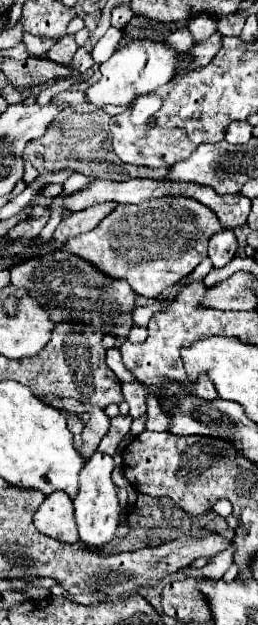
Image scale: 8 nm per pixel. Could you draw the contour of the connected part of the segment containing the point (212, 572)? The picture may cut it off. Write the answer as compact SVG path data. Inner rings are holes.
M232 543L225 551L212 557L208 564L202 568L189 568L189 575L193 577L207 577L211 579L220 579L229 569L233 562L233 554L235 551Z

